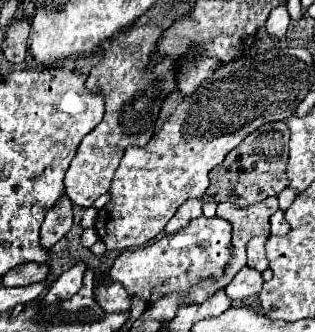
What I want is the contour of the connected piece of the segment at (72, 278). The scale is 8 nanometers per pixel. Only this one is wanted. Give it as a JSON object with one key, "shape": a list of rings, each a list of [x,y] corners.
{"shape":[[[82,263],[74,265],[66,273],[62,273],[62,277],[50,287],[50,291],[48,291],[48,295],[44,297],[42,303],[54,303],[54,301],[68,299],[74,293],[78,293],[80,287],[82,287]]]}

